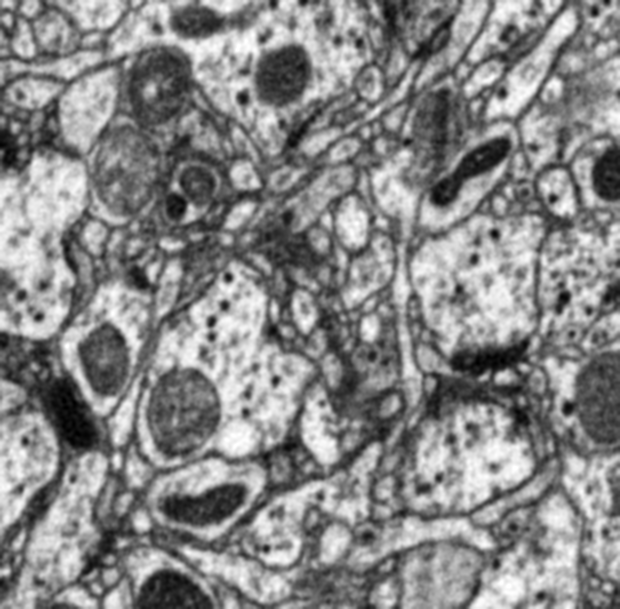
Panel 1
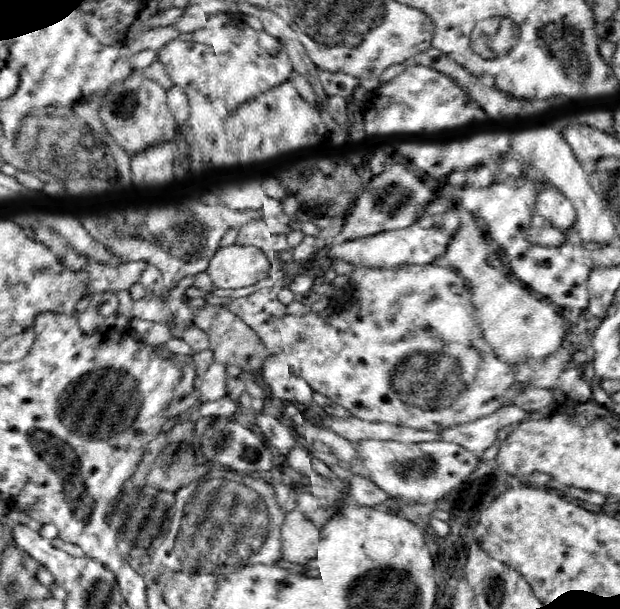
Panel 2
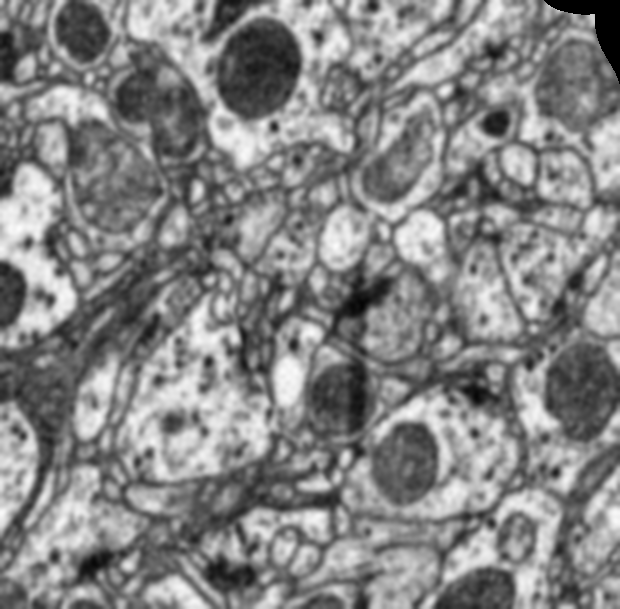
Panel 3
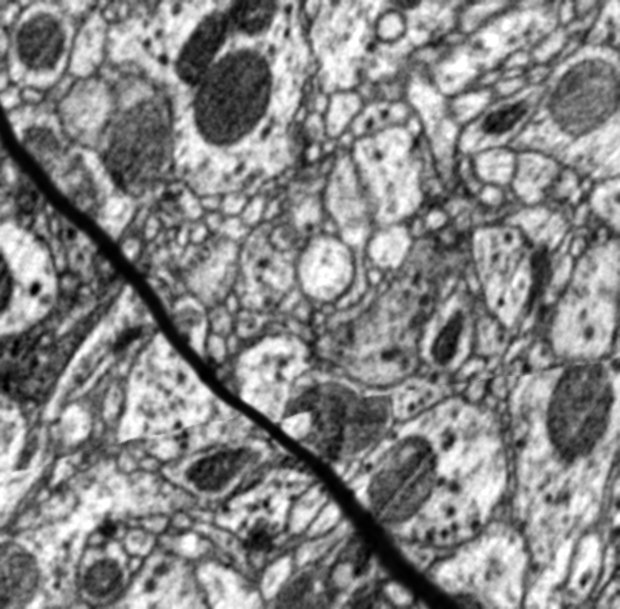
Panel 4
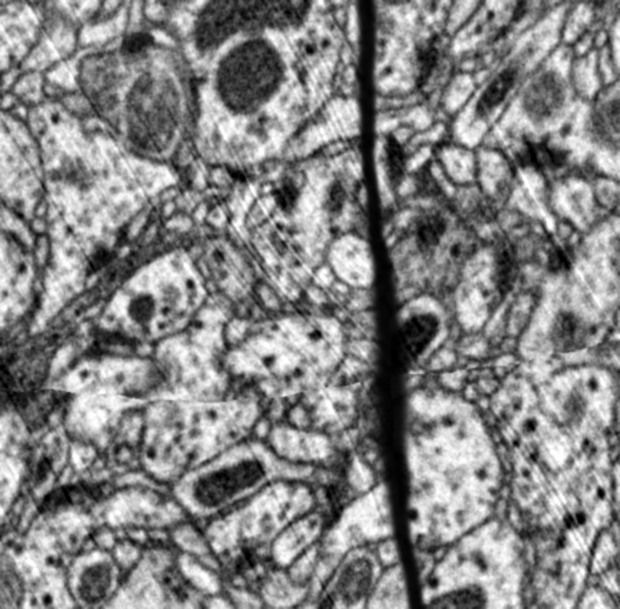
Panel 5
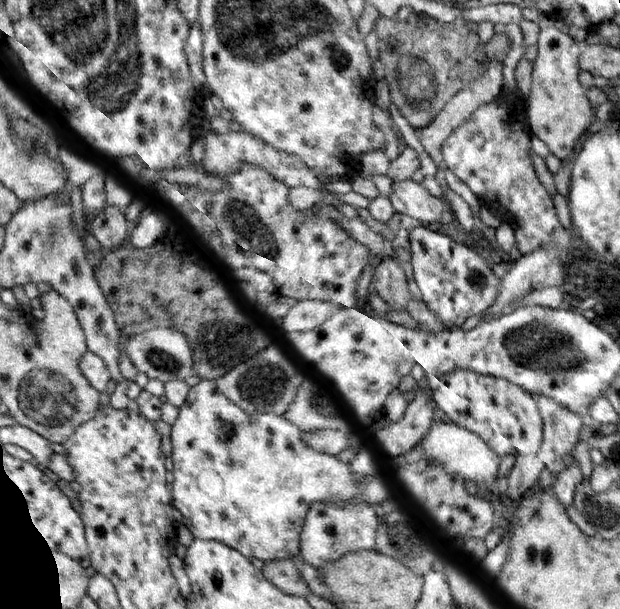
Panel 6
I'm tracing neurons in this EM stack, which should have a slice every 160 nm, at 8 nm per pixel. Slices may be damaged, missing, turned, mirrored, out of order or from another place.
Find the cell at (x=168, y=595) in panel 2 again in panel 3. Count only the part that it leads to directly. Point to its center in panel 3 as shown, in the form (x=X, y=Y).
(x=53, y=144)

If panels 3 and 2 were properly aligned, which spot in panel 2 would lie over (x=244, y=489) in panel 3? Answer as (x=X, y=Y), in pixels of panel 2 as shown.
(x=498, y=300)

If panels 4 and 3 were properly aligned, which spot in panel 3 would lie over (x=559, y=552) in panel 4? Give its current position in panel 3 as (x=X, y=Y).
(x=572, y=515)

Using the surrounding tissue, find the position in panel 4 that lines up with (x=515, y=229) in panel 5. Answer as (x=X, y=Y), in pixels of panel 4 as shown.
(x=530, y=218)

